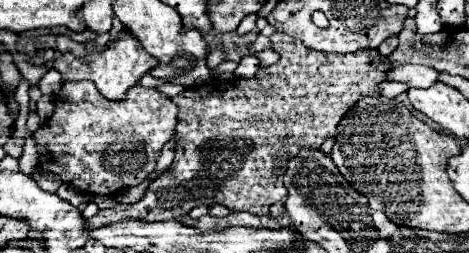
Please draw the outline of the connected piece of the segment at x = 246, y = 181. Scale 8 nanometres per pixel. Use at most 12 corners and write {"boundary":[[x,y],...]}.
{"boundary":[[377,50],[319,52],[187,88],[175,158],[91,226],[195,206],[269,214],[279,160],[377,96]]}

